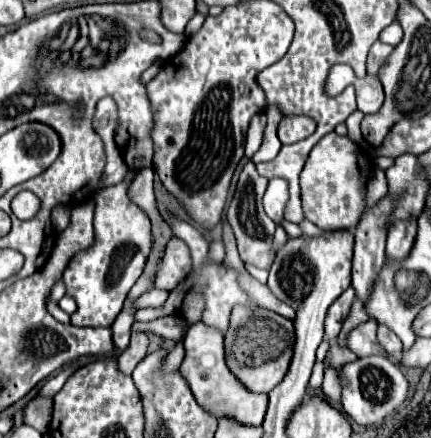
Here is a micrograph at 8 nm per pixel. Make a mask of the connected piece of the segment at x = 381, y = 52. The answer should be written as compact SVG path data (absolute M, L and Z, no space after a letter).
M377 41L371 51L369 51L369 59L367 59L367 73L373 75L373 77L379 77L379 71L383 67L383 63L387 61L387 57L391 55L393 47L391 45L385 45L381 41Z

